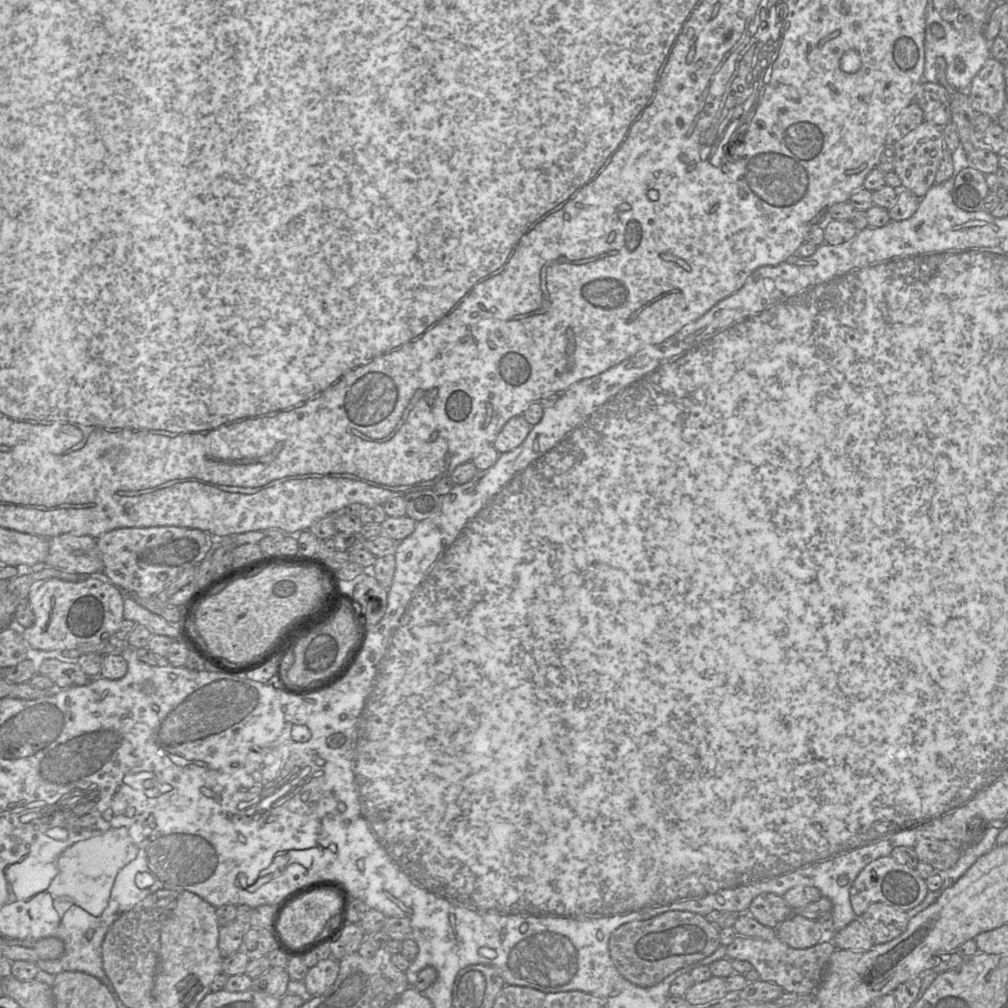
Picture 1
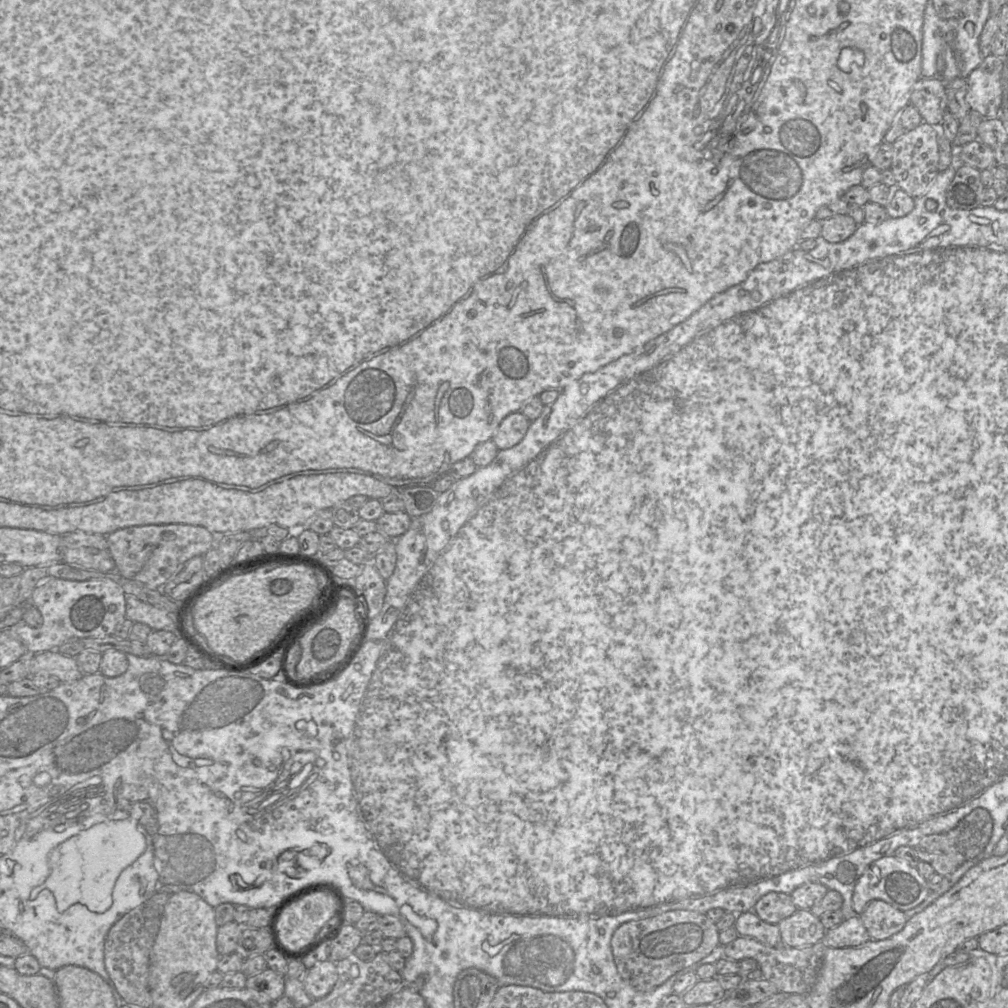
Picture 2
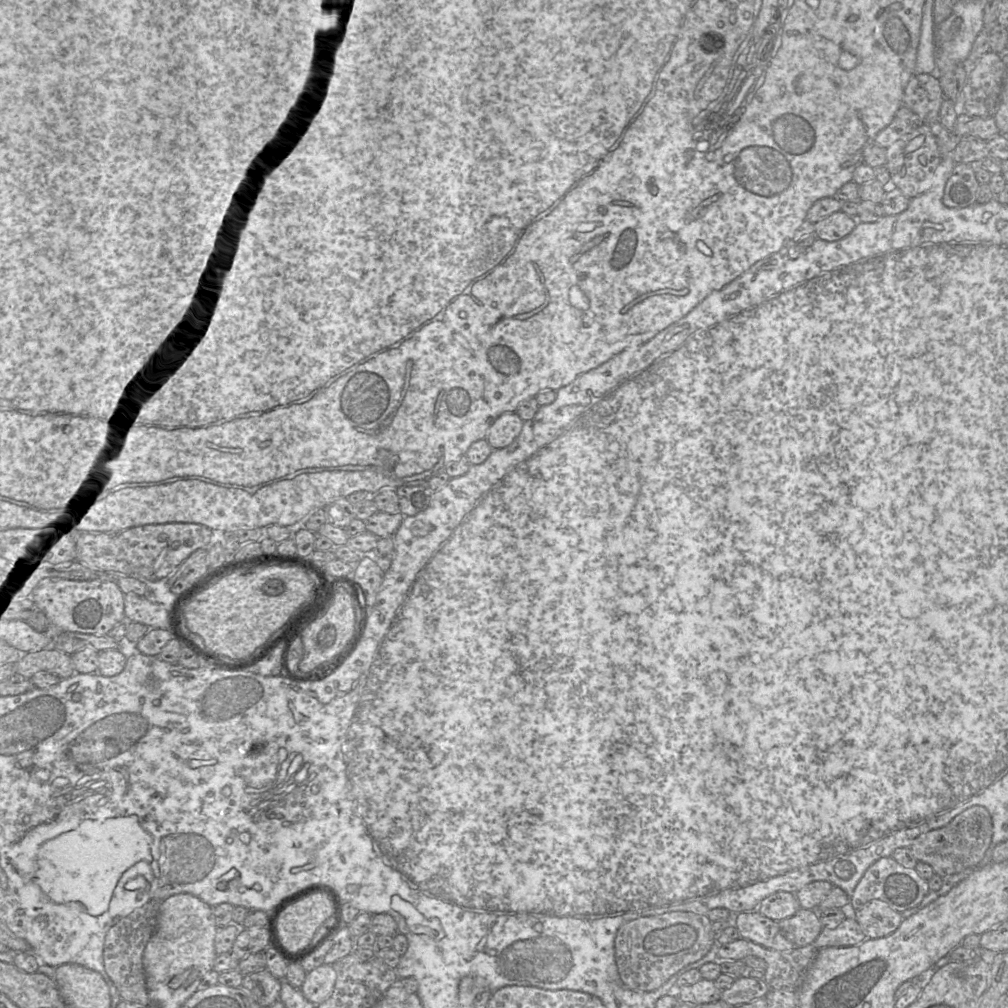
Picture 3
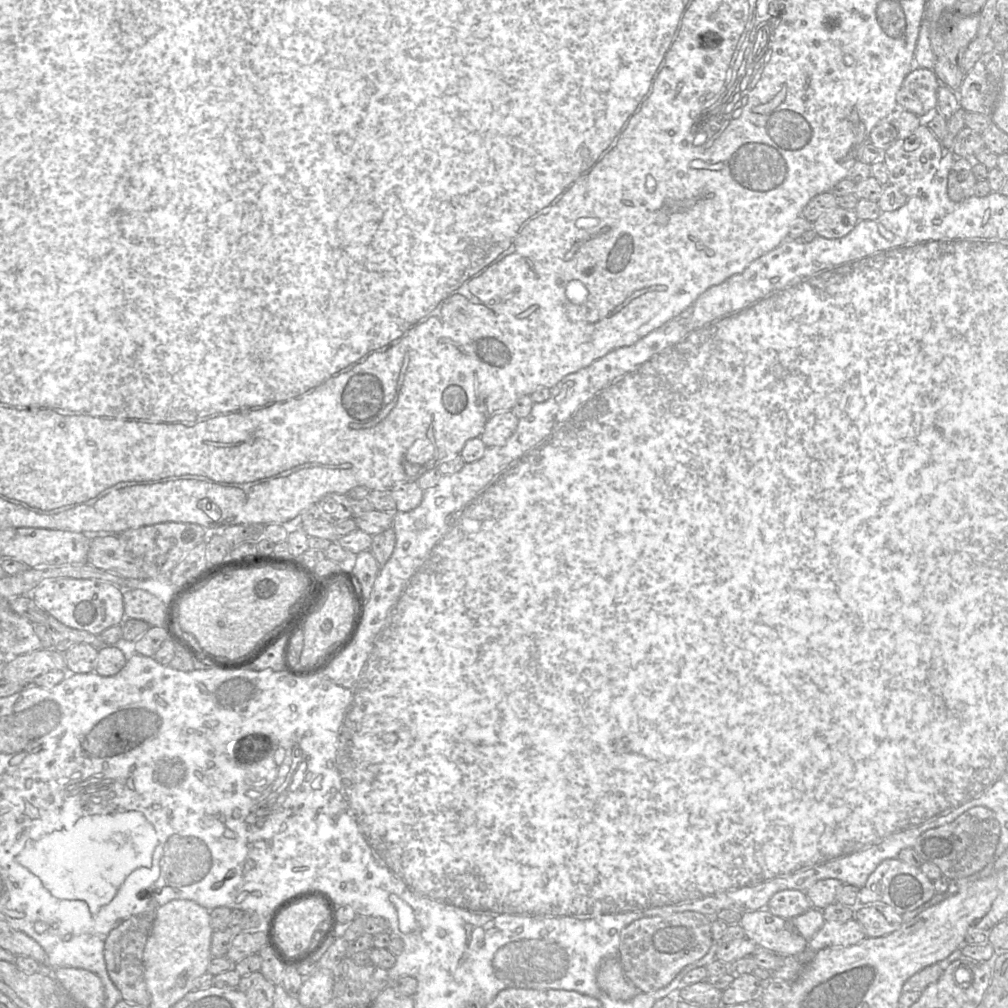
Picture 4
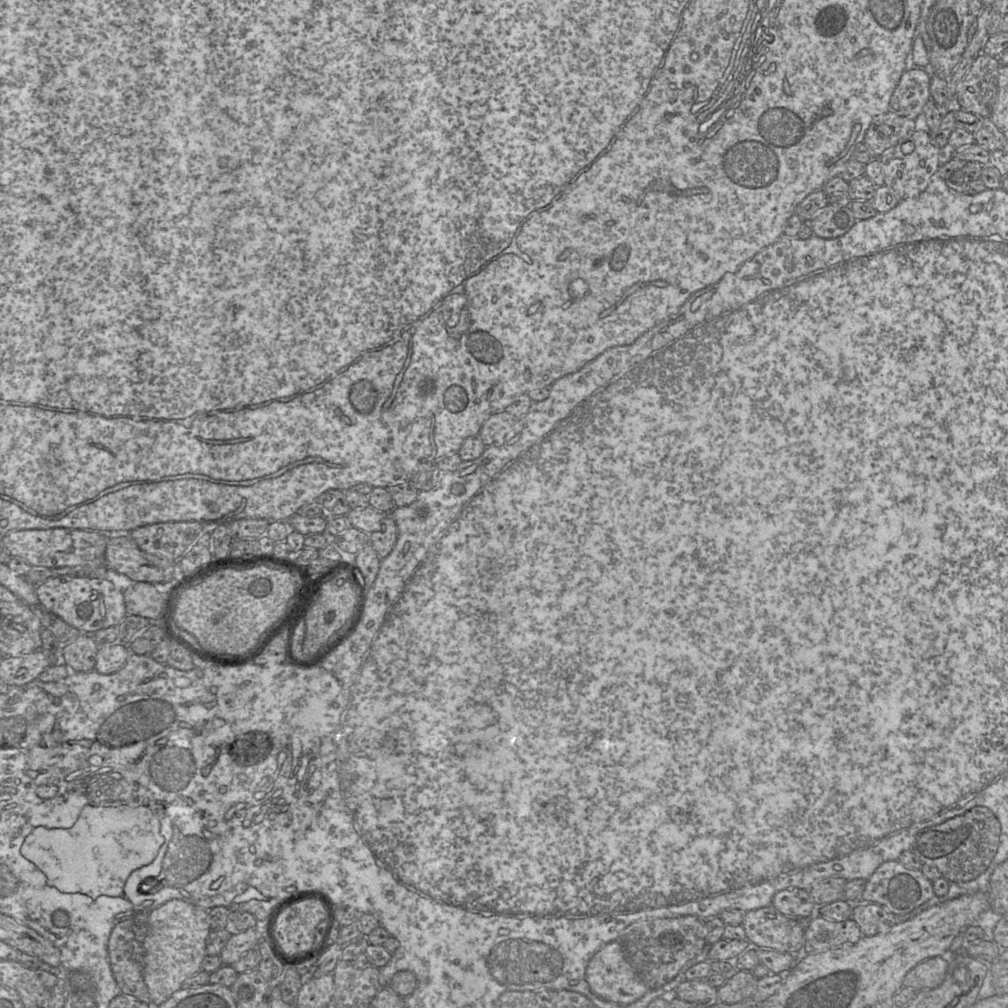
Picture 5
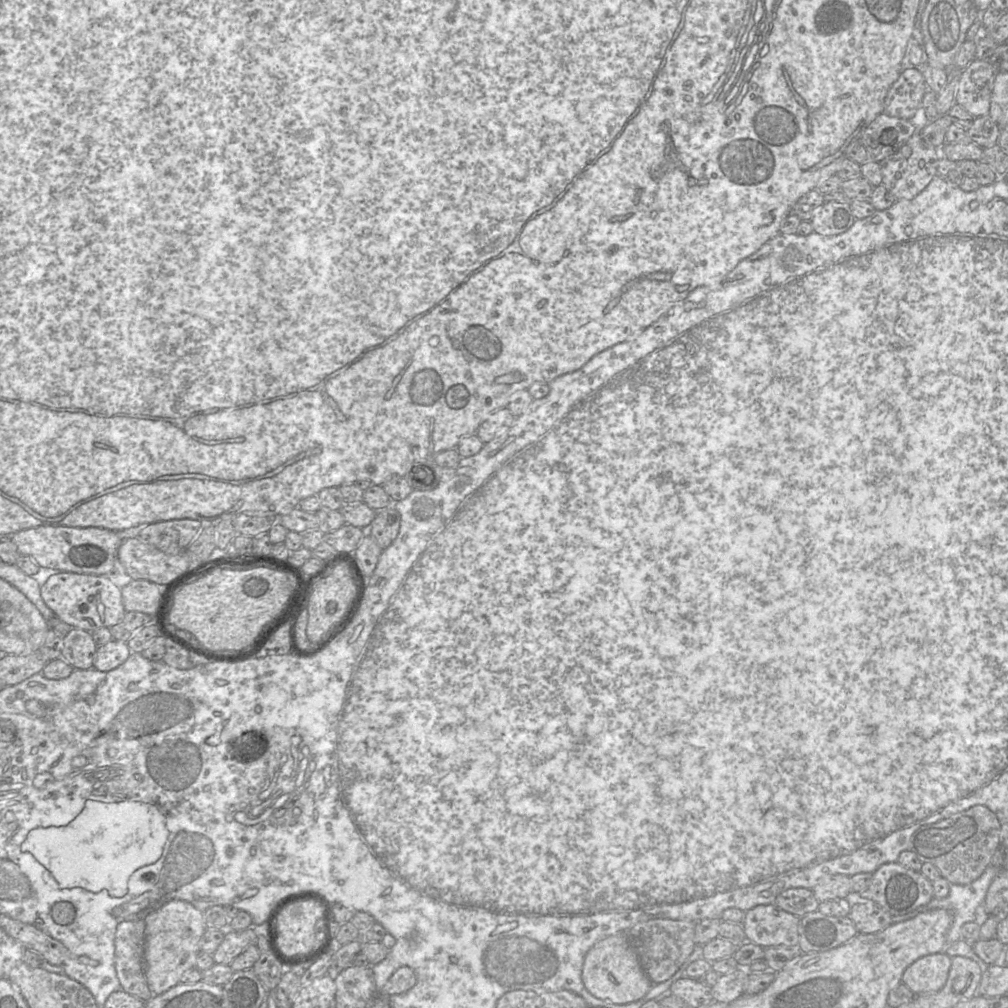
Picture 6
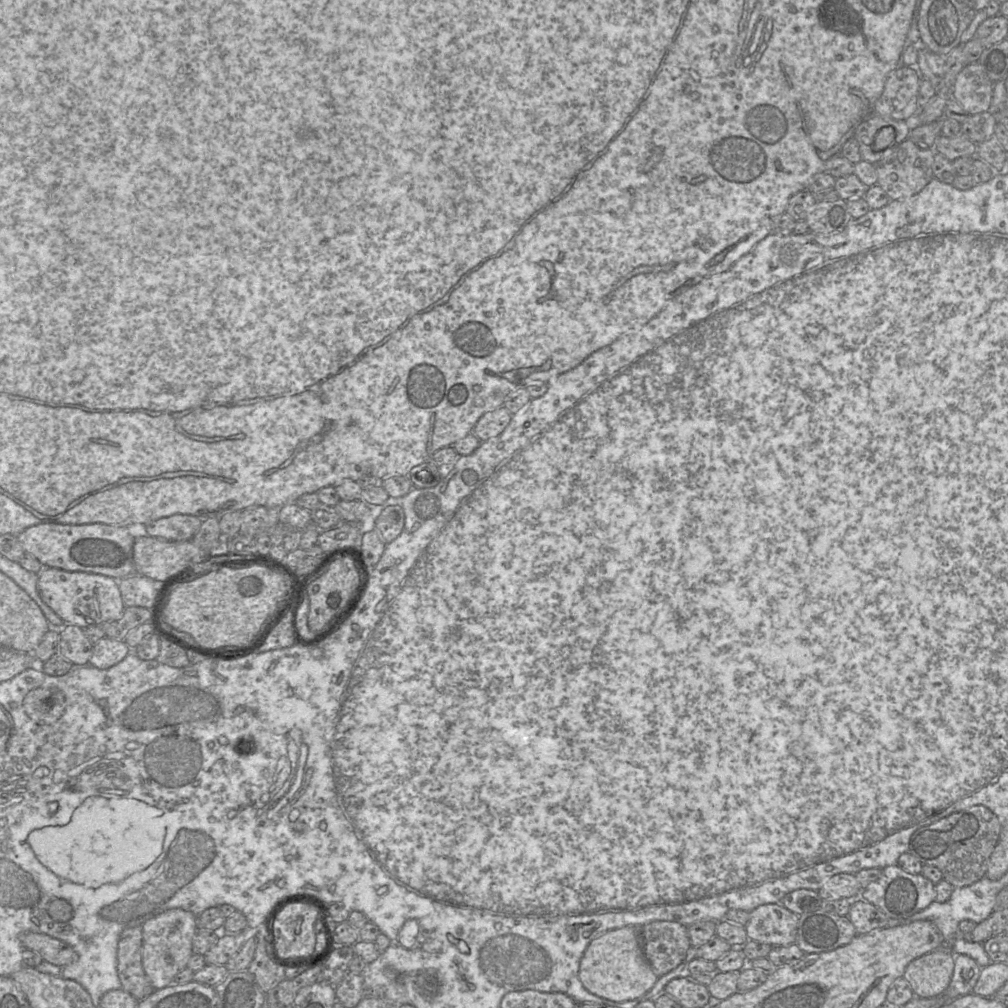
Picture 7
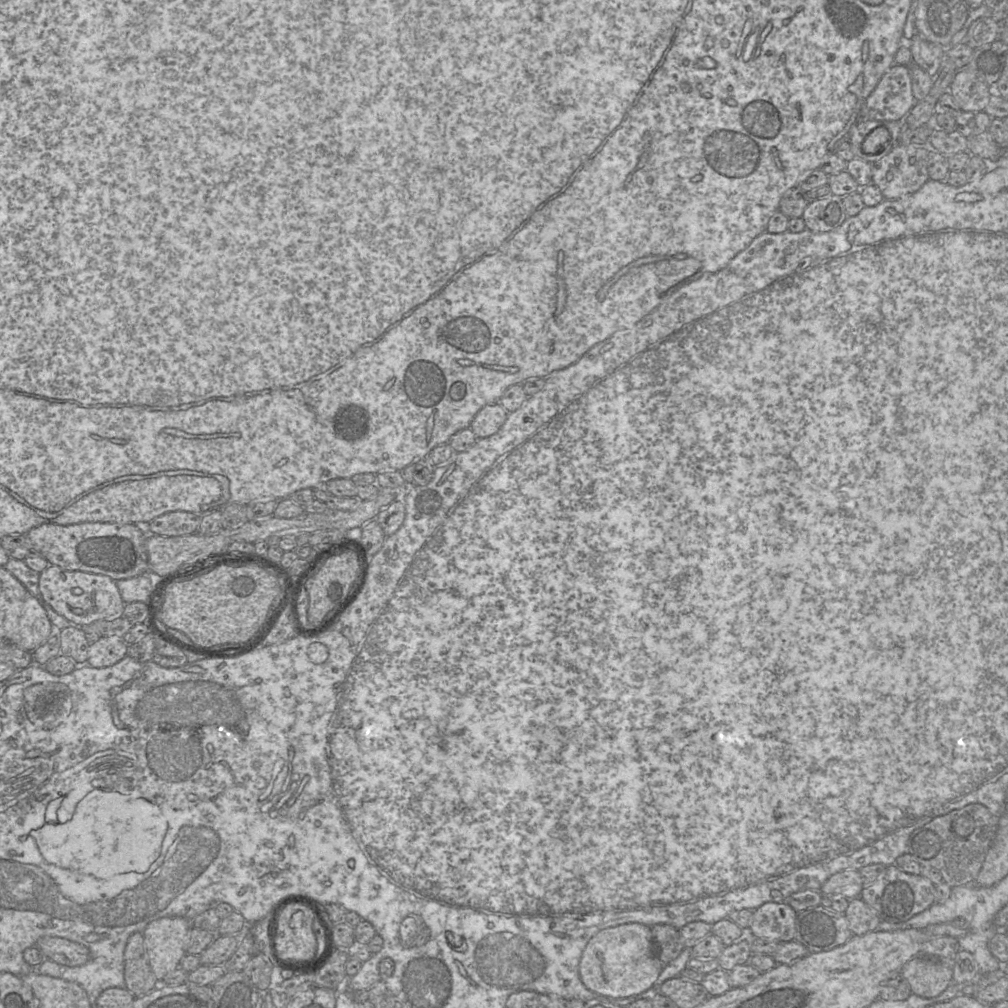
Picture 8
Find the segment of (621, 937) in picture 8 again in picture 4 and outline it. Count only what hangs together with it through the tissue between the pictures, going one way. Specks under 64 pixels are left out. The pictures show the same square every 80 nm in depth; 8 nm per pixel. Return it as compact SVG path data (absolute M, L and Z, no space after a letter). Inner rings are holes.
M618 957L606 958L597 973L600 989L616 1000L630 1000L639 990L625 976Z

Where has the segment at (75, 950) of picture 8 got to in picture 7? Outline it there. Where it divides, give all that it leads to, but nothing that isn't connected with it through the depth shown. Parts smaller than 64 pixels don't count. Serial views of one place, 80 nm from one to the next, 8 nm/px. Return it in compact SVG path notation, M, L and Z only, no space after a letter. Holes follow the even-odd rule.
M25 932L21 934L24 949L38 953L44 961L64 967L77 959L74 949L67 943L43 933Z

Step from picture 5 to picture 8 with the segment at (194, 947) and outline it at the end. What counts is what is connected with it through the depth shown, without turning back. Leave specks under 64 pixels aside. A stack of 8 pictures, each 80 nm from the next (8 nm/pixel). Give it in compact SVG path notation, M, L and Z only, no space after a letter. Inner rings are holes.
M173 916L151 921L142 932L148 962L159 983L179 967L191 928L191 920Z

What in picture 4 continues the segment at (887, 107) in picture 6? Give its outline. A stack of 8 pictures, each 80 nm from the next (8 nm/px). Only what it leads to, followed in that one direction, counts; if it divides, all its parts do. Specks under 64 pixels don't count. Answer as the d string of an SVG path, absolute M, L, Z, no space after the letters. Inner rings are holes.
M914 67L905 77L896 95L897 107L918 117L929 117L937 110L940 82L933 69Z

